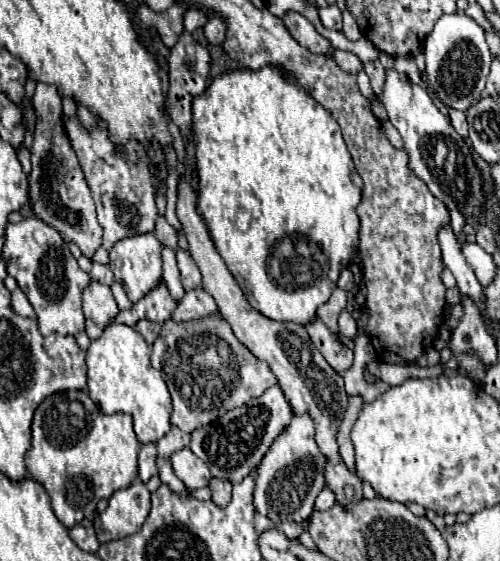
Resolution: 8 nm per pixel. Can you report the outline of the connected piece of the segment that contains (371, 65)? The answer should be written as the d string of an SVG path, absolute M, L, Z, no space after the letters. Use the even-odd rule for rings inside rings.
M380 60L362 62L362 66L364 66L364 72L366 72L368 78L370 78L370 84L372 84L374 94L380 96L380 88L384 86L384 66L380 64Z

